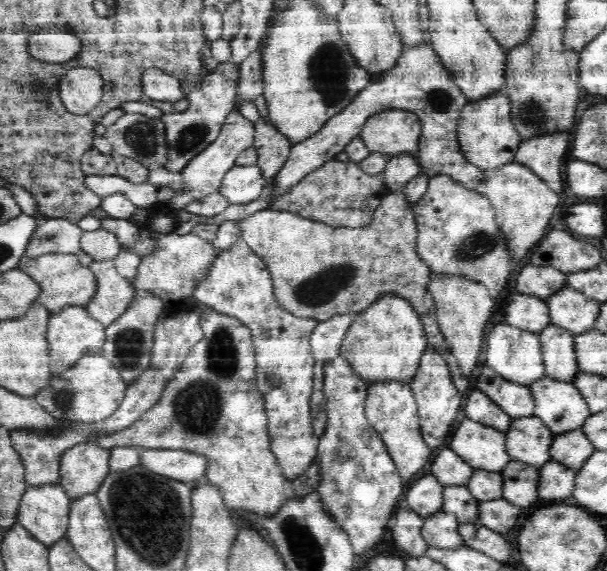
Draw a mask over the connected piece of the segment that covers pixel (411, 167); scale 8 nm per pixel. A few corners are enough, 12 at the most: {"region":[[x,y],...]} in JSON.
{"region":[[408,153],[394,155],[383,171],[389,192],[405,189],[420,174]]}

